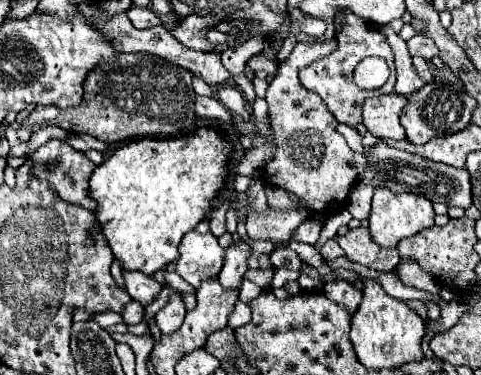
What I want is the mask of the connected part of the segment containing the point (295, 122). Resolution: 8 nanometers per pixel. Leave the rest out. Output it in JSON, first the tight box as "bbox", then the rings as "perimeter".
{"bbox":[262,38,366,216],"perimeter":[[[336,38],[320,44],[298,42],[292,54],[280,64],[276,78],[268,84],[266,90],[276,152],[264,168],[262,178],[268,184],[284,188],[304,200],[304,208],[324,216],[332,216],[334,212],[340,212],[340,208],[346,206],[352,184],[366,168],[364,154],[354,152],[346,144],[344,136],[336,130],[338,120],[332,116],[332,112],[328,112],[320,96],[316,96],[316,92],[306,90],[298,80],[298,70],[302,66],[318,60],[320,56],[330,54],[336,44]]]}

